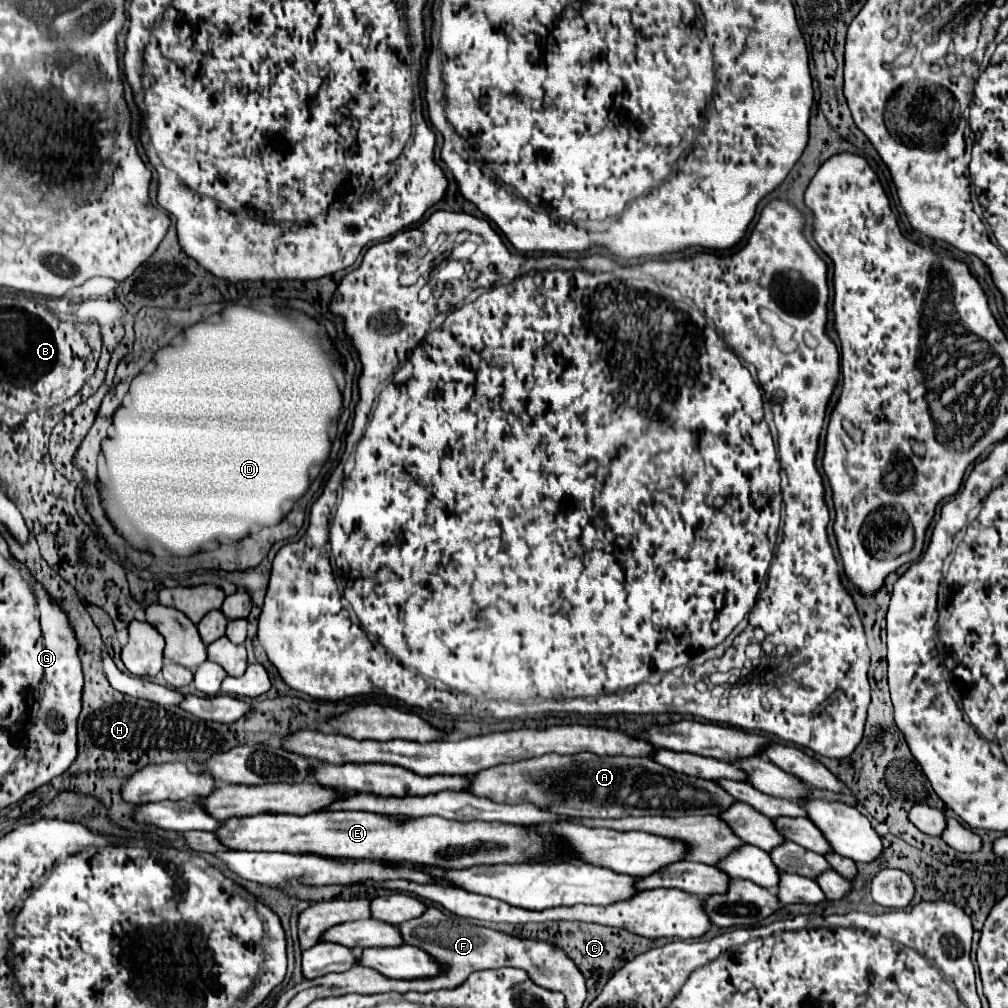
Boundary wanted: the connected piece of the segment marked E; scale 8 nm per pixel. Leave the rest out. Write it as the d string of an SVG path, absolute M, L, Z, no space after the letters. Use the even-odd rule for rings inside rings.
M326 811L326 813L308 813L308 815L288 815L288 813L260 813L252 817L230 817L220 823L214 831L216 839L234 851L280 851L280 853L316 853L324 857L346 857L346 859L370 859L378 863L420 863L420 865L438 865L442 869L464 869L474 865L496 865L496 863L526 863L538 855L544 855L542 837L534 835L522 825L506 823L484 823L484 821L448 821L442 817L414 817L404 823L390 821L380 813L364 811Z

